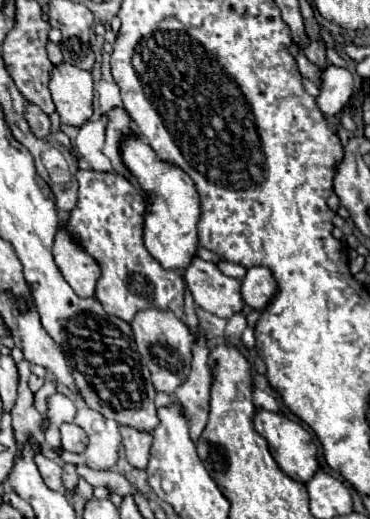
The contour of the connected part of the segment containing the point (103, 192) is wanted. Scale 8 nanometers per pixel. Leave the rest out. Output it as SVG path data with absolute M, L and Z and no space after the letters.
M79 170L77 180L79 202L71 212L67 226L101 266L95 296L105 312L125 322L131 322L139 310L147 308L171 310L181 318L185 292L181 274L165 270L143 246L145 198L139 186L131 184L125 176L95 170Z

